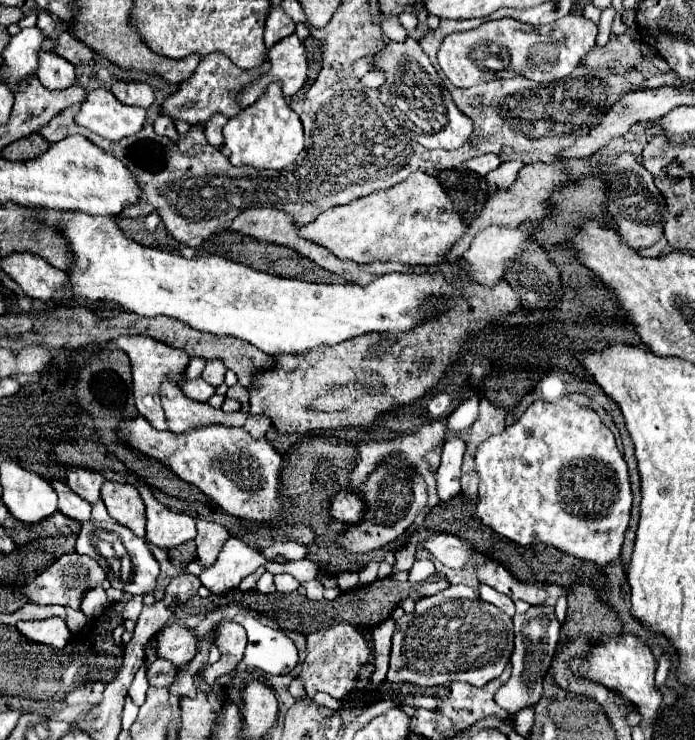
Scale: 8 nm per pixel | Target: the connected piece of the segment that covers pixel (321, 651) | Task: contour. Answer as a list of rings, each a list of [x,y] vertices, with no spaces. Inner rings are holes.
[[[336,623],[334,627],[324,627],[322,631],[314,631],[308,637],[306,659],[302,663],[298,679],[304,683],[308,697],[314,697],[316,693],[324,691],[336,699],[342,699],[346,693],[354,689],[352,681],[358,669],[368,661],[368,655],[370,649],[366,645],[366,639],[356,627],[350,627],[350,623]]]

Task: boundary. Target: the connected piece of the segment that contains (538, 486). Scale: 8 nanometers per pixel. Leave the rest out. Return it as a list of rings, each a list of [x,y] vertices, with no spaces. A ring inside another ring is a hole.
[[[568,397],[556,403],[534,401],[514,425],[486,439],[478,447],[474,461],[480,477],[478,517],[498,535],[518,545],[546,543],[598,565],[608,565],[620,557],[632,507],[630,477],[614,433],[594,409],[582,407]]]

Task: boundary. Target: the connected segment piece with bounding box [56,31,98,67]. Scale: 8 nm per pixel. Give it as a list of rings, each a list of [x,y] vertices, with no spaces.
[[[64,31],[60,37],[58,37],[58,49],[56,49],[58,55],[62,55],[64,59],[68,59],[72,65],[88,65],[94,61],[94,51],[90,51],[90,47],[86,47],[80,39],[74,39],[74,35],[70,35],[68,31]]]

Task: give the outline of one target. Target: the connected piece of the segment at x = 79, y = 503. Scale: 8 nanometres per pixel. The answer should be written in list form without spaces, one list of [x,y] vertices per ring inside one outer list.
[[[52,479],[50,485],[54,487],[54,491],[56,491],[56,495],[58,495],[58,511],[60,511],[60,513],[64,513],[66,517],[72,517],[72,519],[76,519],[76,521],[80,521],[80,523],[84,523],[84,521],[90,519],[92,505],[90,505],[86,499],[82,499],[82,497],[76,495],[74,491],[70,491],[70,487],[64,485],[64,483],[58,481],[58,479]]]

